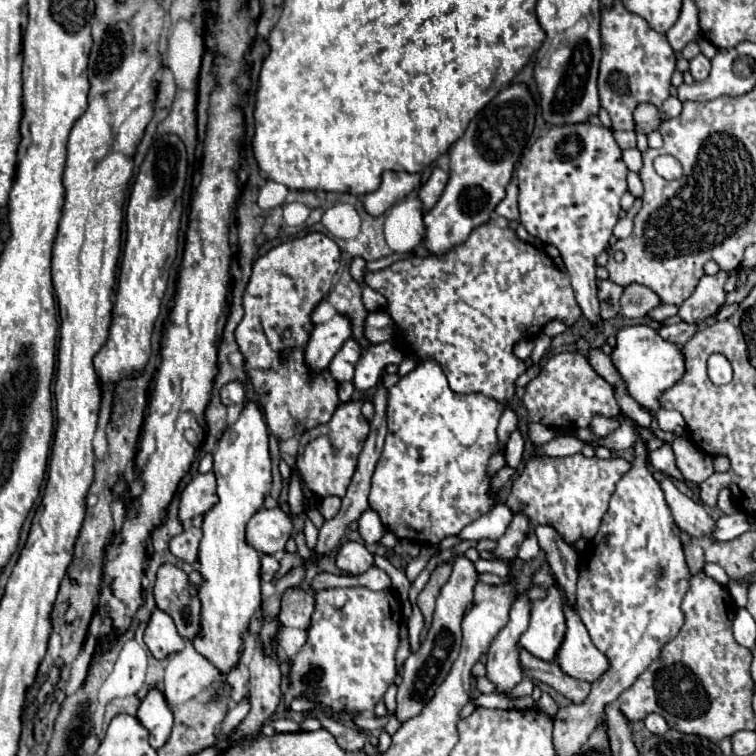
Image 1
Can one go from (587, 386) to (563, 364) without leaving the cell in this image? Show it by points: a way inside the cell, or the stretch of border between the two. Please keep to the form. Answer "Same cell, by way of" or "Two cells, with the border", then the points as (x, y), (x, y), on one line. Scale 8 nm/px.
Same cell, by way of (579, 370)

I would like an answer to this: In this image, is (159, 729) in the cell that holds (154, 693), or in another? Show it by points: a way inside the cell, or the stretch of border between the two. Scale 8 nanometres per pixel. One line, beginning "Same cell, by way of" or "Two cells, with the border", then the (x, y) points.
Same cell, by way of (162, 729)

